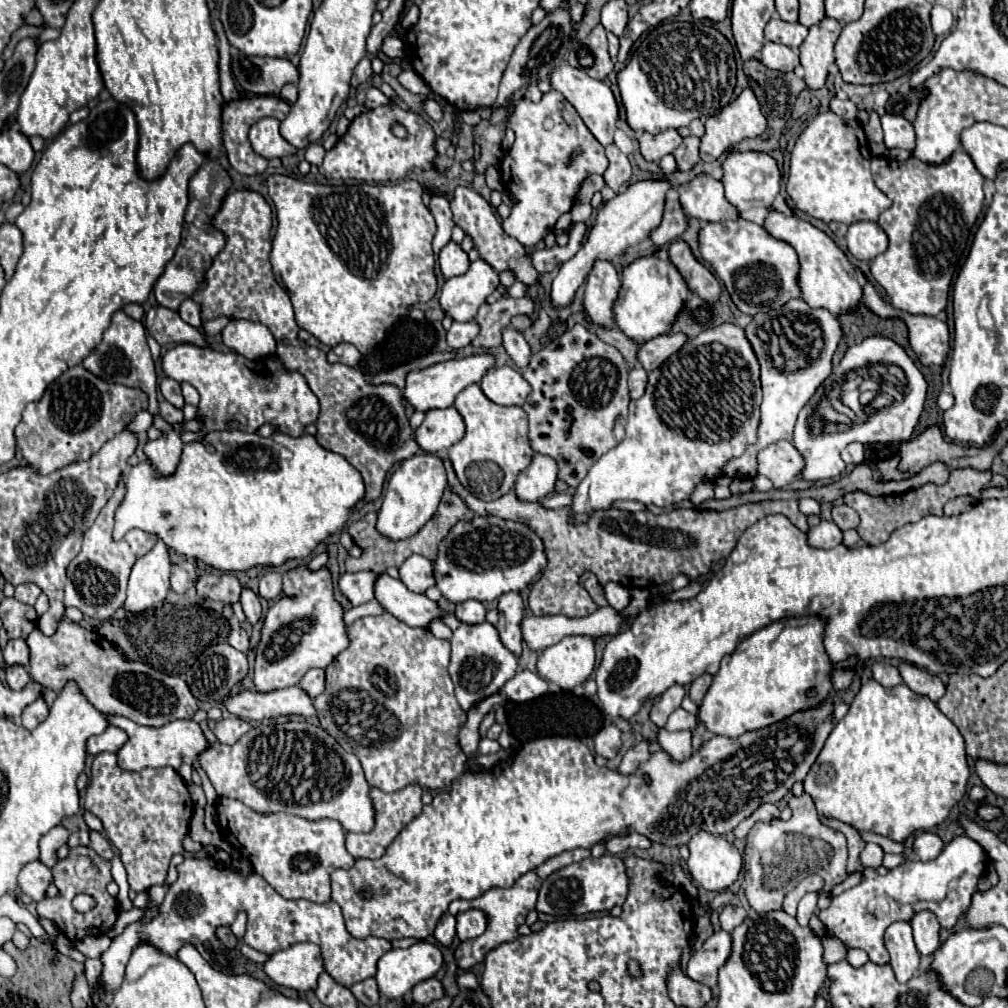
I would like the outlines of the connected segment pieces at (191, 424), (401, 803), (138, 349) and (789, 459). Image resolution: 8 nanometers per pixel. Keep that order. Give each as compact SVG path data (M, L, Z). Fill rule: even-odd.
M158 415L154 417L154 425L164 433L160 439L156 441L148 441L144 447L144 453L148 455L150 463L156 467L156 471L160 475L172 475L172 471L176 471L178 463L180 463L180 455L182 455L182 439L180 433L182 431L200 431L202 426L195 419L187 421L178 431L174 431L164 419L160 419Z
M412 783L400 791L384 793L378 787L370 787L370 799L374 805L374 829L368 833L348 833L346 835L346 849L354 859L378 859L384 855L388 845L398 837L398 833L422 811L422 787Z
M124 311L114 313L112 325L106 329L106 333L102 337L102 343L84 359L84 367L92 375L96 375L96 377L100 377L108 383L120 383L120 385L126 385L126 387L142 389L150 399L148 411L154 413L154 415L158 413L156 373L154 373L154 361L150 357L150 349L148 349L148 343L146 343L146 329L140 321L130 319Z
M788 441L768 445L758 453L758 473L766 475L776 489L784 489L798 479L804 469L804 457Z

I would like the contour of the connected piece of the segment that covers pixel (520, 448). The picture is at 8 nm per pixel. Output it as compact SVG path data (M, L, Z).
M476 383L466 387L462 393L458 393L458 397L454 401L454 407L458 409L458 413L462 415L462 419L466 423L466 435L462 437L462 441L458 441L456 445L452 445L448 449L448 457L454 465L454 471L460 479L460 483L466 489L470 487L468 477L466 477L466 467L468 465L490 461L490 463L496 463L504 473L500 487L496 491L492 491L492 499L496 499L500 495L506 495L508 491L514 489L516 475L530 465L532 455L534 455L534 451L528 443L528 417L526 417L524 409L522 407L502 407L502 405L492 403L482 393L480 385L476 385Z

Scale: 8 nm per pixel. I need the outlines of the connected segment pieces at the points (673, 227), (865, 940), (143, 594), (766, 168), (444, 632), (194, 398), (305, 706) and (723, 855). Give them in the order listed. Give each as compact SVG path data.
M670 189L670 193L666 195L662 223L660 223L660 227L656 227L656 231L652 231L650 241L654 245L672 243L678 235L684 233L684 229L686 229L686 215L684 215L682 205L678 201L678 191Z
M962 835L952 839L932 861L904 861L886 875L866 867L862 871L862 881L842 893L846 895L846 911L862 911L862 939L858 941L858 947L868 953L870 961L884 965L884 931L894 921L910 921L918 911L932 911L944 929L952 929L958 917L970 907L972 895L978 891L978 879L986 871L986 865L986 851L974 839Z
M158 541L148 555L134 563L124 609L130 613L140 613L154 603L164 601L170 591L170 569L170 549L164 541Z
M744 151L744 153L730 153L726 161L722 163L722 185L726 199L738 209L738 213L746 211L744 201L756 201L762 203L760 207L770 207L774 197L778 195L780 189L780 171L776 167L776 161L766 155L766 153L756 153L756 151Z
M442 617L432 619L432 623L430 623L428 629L430 629L438 639L448 639L448 625L442 621Z
M181 383L181 391L185 404L198 405L200 396L197 390L189 383Z
M286 687L270 693L240 691L238 695L226 699L226 709L246 721L278 719L286 715L316 717L316 707L312 697L302 687Z
M698 831L688 841L688 849L690 857L686 865L692 873L692 879L700 887L718 893L728 889L738 879L742 855L724 837L708 835L708 831Z

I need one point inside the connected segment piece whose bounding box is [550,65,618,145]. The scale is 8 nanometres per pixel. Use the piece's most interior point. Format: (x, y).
(592, 98)

